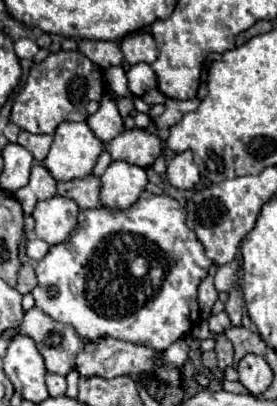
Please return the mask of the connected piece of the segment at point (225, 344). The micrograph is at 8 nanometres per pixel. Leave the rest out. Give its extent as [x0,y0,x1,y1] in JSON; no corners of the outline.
[216,336,234,370]

